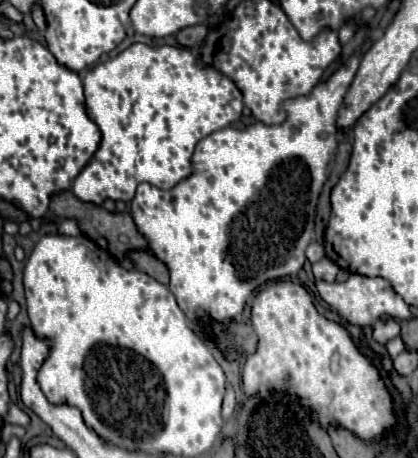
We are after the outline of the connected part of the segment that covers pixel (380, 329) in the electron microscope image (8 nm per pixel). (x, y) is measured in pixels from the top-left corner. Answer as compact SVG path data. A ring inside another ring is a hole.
M383 316L373 324L373 338L377 342L383 342L383 344L393 340L395 336L399 336L399 332L401 332L399 322L395 318L389 318L389 316Z

